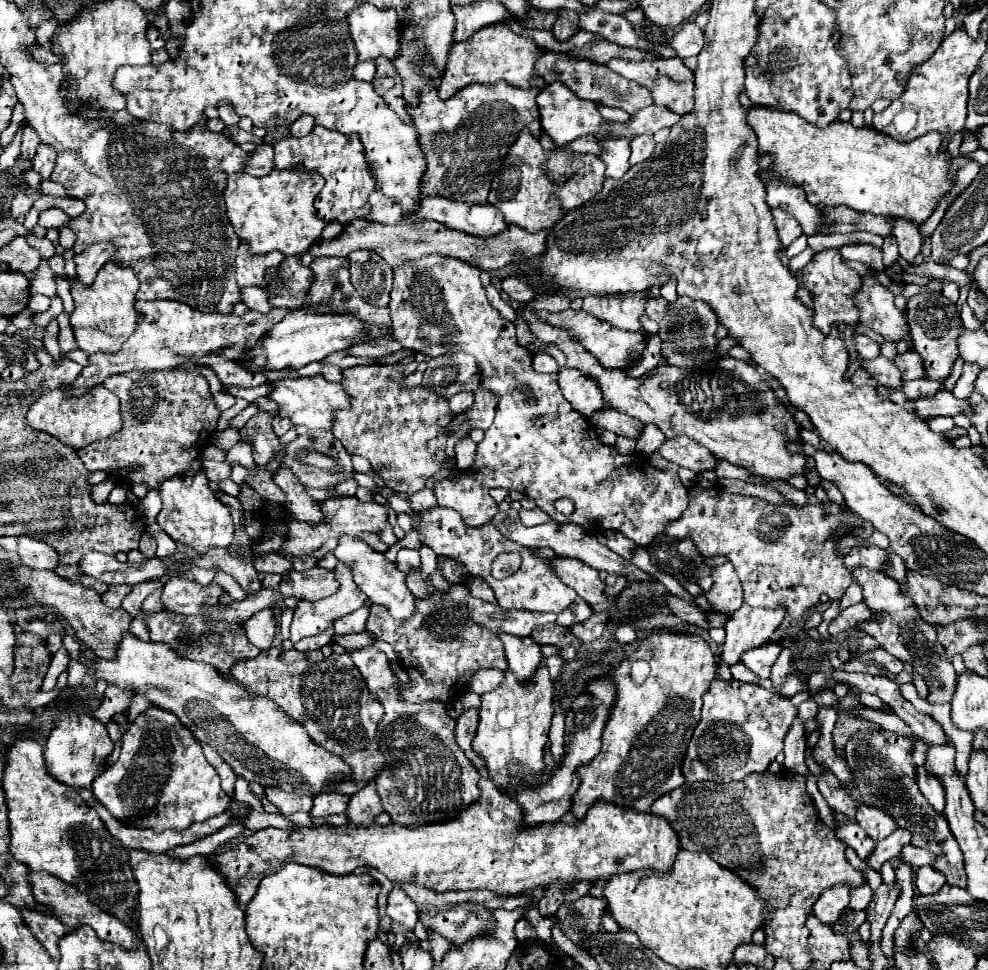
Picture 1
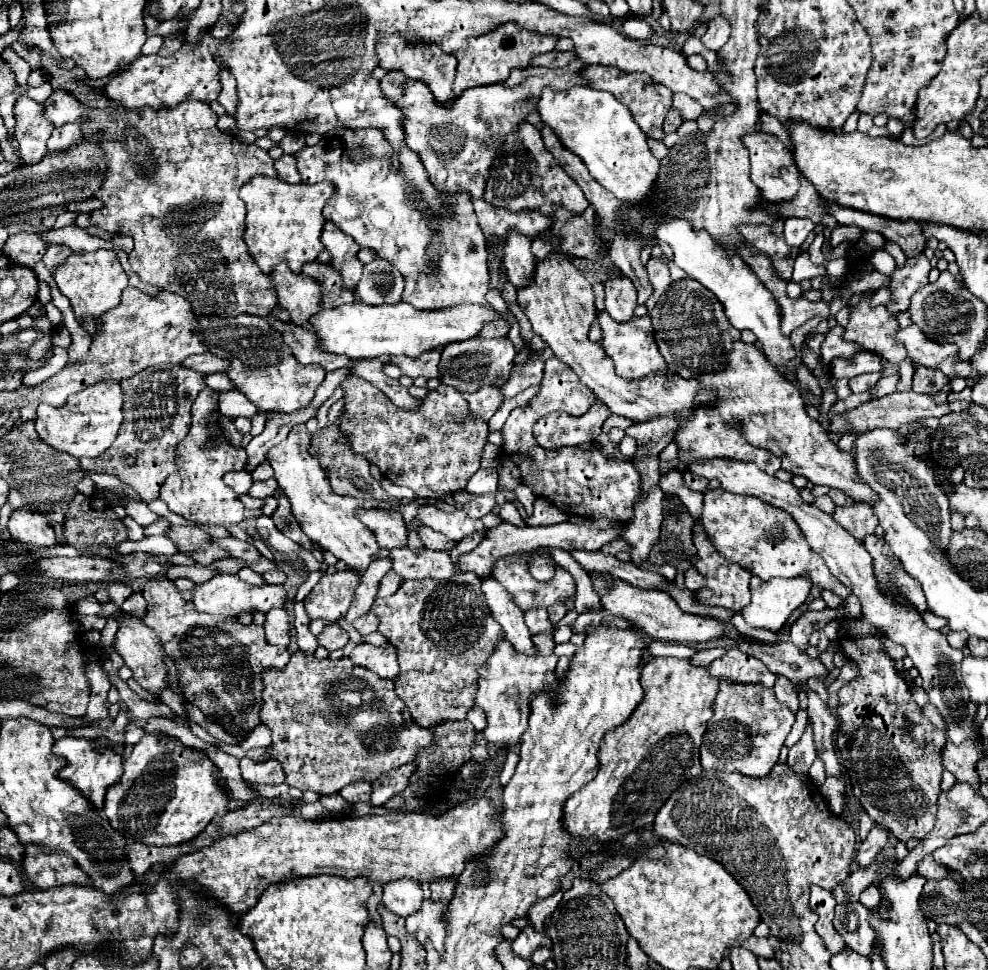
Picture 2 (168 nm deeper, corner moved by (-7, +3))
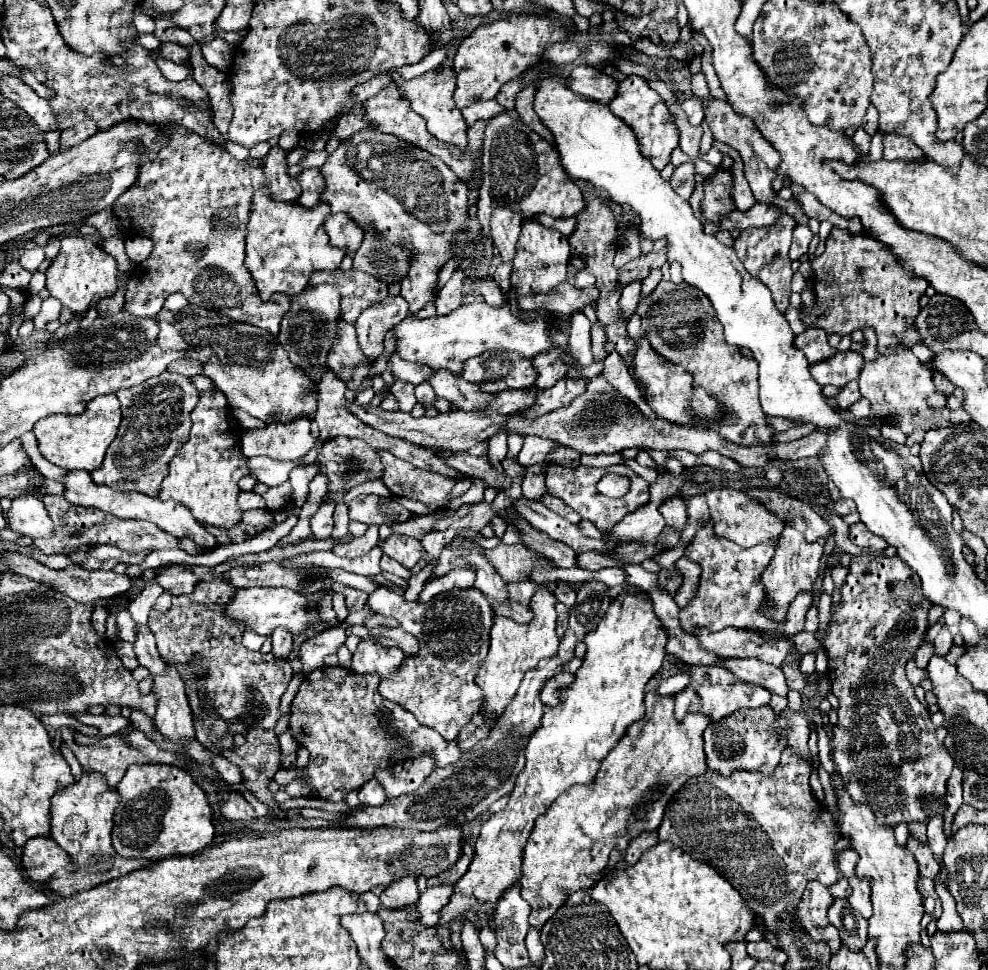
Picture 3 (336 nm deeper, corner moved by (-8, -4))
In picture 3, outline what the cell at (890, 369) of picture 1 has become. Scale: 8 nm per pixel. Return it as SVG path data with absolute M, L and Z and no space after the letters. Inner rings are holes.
M847 351L847 353L835 353L827 361L813 363L811 375L821 387L823 385L845 387L849 381L859 379L861 367L863 367L863 357L855 351Z

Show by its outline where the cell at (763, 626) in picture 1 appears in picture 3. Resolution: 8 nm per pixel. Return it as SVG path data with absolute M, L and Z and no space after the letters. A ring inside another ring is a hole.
M785 525L779 541L777 541L777 551L775 551L775 557L773 561L769 563L769 567L765 569L761 581L767 589L767 597L775 603L775 607L763 607L761 613L765 613L767 617L775 619L775 621L783 621L785 615L787 615L787 609L789 609L789 603L797 597L797 593L801 591L811 591L813 589L813 583L819 575L819 561L823 557L823 547L825 547L825 541L805 541L805 537L795 531L793 527Z

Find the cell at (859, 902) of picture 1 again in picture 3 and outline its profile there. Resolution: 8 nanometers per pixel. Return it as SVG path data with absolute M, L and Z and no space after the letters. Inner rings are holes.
M851 877L849 883L851 883L851 889L853 889L853 893L849 897L849 903L865 919L869 919L871 917L871 885L865 879L859 879L859 877Z

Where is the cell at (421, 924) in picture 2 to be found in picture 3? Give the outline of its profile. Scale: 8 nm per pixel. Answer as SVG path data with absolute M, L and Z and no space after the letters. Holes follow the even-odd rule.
M451 885L431 887L425 893L421 893L419 913L421 913L423 925L435 925L435 921L439 921L439 909L443 909L443 905L447 905L447 901L451 899L451 893L453 893Z

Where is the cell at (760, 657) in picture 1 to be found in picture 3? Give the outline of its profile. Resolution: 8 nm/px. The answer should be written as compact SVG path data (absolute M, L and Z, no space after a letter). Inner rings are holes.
M691 667L689 669L689 685L681 689L679 693L673 695L675 703L675 717L681 721L689 713L701 713L709 717L709 721L721 721L723 717L729 717L731 713L739 709L753 709L753 707L763 707L769 703L771 693L765 687L743 683L741 679L733 680L733 673L721 667Z

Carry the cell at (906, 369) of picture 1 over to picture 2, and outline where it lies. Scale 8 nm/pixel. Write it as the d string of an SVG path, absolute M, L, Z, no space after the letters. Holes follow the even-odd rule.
M918 366L914 370L912 390L920 392L920 394L936 394L940 388L944 388L946 382L948 382L948 378L942 374L942 370Z

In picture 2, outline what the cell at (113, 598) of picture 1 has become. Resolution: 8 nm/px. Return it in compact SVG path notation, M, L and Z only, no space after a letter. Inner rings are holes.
M132 592L124 600L124 604L120 608L122 608L124 614L132 614L132 616L140 616L142 618L144 612L146 612L146 600L142 598L142 592Z

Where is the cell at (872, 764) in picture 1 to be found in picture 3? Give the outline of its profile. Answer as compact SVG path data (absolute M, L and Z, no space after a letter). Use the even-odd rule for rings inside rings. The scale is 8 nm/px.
M897 555L853 557L841 593L843 597L837 607L831 607L829 625L821 637L829 659L827 675L831 681L831 693L839 699L839 721L833 727L831 743L835 767L839 775L849 781L847 789L853 801L869 805L879 823L885 821L897 825L899 821L927 821L925 797L931 795L933 799L941 799L947 791L947 779L953 769L953 759L943 745L947 735L945 727L931 723L929 711L919 703L913 685L905 677L907 661L915 659L917 649L925 643L931 601L923 597L915 571Z

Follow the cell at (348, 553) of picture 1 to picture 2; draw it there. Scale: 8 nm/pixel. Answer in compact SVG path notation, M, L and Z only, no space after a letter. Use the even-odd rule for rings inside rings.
M298 424L290 430L288 438L282 444L270 448L266 458L274 468L274 478L280 490L288 496L292 504L292 514L300 524L302 532L312 542L320 544L320 548L328 550L338 560L346 562L348 568L352 568L362 576L380 552L380 546L374 534L370 534L370 530L356 518L356 508L362 502L358 498L338 496L330 490L328 478L322 466L318 464L318 460L308 456L308 446L310 446L310 434L306 432L304 424Z

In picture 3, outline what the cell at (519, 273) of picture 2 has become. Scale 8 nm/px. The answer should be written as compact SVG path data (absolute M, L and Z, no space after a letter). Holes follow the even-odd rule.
M499 207L499 209L495 209L495 213L491 213L491 223L489 223L491 237L493 237L493 245L501 253L503 261L513 261L513 257L515 257L521 223L523 223L523 215L515 213L513 209Z

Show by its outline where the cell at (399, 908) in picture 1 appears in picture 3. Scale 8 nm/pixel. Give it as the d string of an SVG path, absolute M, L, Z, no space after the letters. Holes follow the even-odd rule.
M401 877L399 881L393 881L391 885L387 885L387 889L383 889L379 899L381 899L381 905L389 909L399 909L411 903L417 903L419 893L417 893L415 877Z

